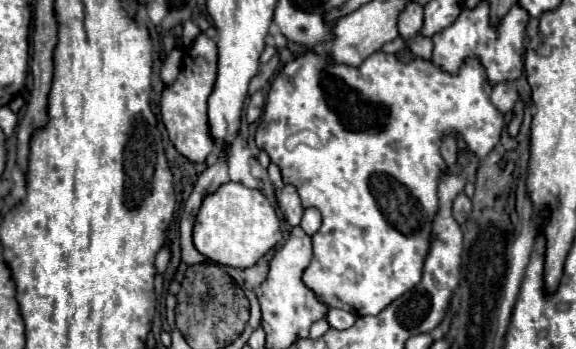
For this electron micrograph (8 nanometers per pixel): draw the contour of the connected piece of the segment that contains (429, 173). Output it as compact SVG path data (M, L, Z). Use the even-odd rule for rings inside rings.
M309 48L305 54L295 56L293 60L289 60L279 70L275 80L271 82L271 90L269 90L269 96L267 96L267 106L265 106L263 118L257 126L255 142L257 142L257 148L267 152L271 162L281 168L283 182L297 186L303 208L317 208L323 216L323 224L321 224L319 232L313 234L313 260L311 260L311 264L307 266L307 270L303 274L303 282L329 308L343 308L343 310L349 310L355 316L365 316L365 314L377 316L385 306L389 306L393 300L397 300L401 294L411 290L421 280L423 260L425 260L429 244L431 244L431 222L433 222L433 216L437 212L437 180L439 180L439 174L445 166L445 162L439 154L439 140L441 140L443 134L449 134L455 138L460 137L464 139L466 146L477 154L477 158L483 160L491 152L491 148L495 148L495 144L499 142L501 128L503 128L503 116L499 114L499 110L489 100L491 90L493 88L489 86L489 82L485 78L485 70L479 64L479 60L475 60L475 58L467 60L461 66L457 76L451 76L451 74L441 72L437 66L433 66L431 62L425 62L421 58L413 60L409 64L403 64L393 54L385 54L381 50L371 54L369 58L365 58L365 62L357 68L357 66L347 66L347 64L333 62L333 58L329 54L317 54L315 50Z

